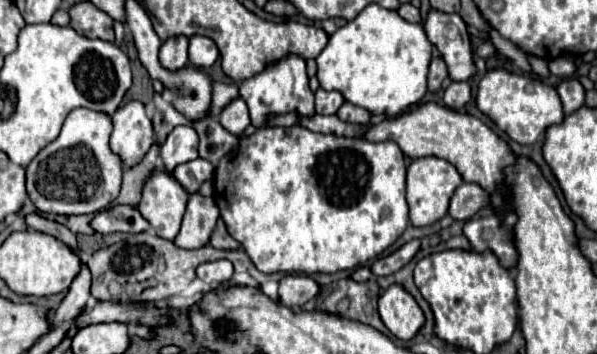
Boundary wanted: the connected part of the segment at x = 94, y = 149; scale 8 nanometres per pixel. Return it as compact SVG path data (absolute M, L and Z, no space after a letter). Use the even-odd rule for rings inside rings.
M76 108L68 114L60 136L38 152L26 168L26 190L44 214L94 214L108 208L122 188L122 160L110 150L112 120L106 112Z

